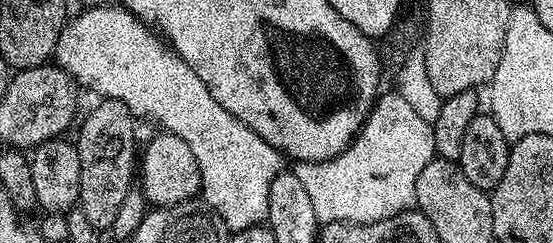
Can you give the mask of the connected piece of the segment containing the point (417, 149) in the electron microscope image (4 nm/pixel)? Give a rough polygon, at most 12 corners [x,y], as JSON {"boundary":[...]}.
{"boundary":[[382,92],[357,137],[292,166],[322,222],[414,208],[433,126]]}

